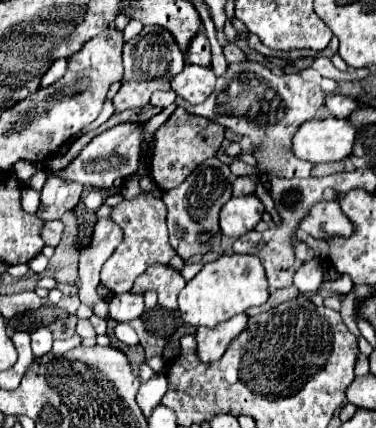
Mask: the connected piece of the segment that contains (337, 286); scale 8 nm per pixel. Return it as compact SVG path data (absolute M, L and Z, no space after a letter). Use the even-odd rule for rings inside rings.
M340 275L336 281L332 281L332 283L323 283L320 285L320 290L326 289L326 291L332 291L332 293L338 293L338 295L346 295L346 293L350 293L352 291L352 287L354 287L354 283L352 283L352 279L348 279L346 275Z

